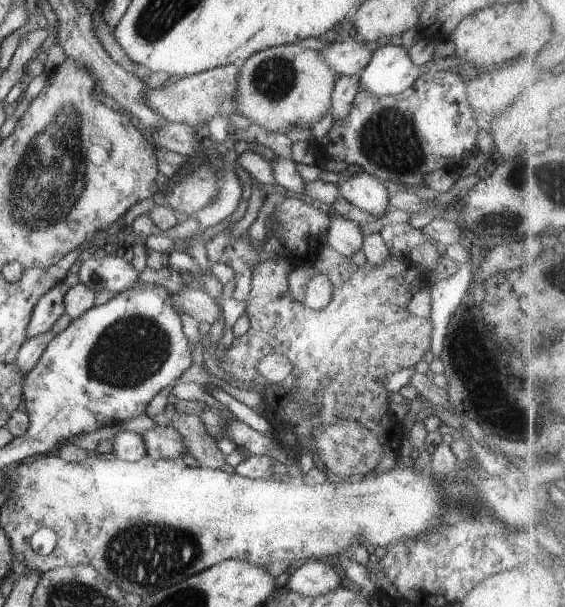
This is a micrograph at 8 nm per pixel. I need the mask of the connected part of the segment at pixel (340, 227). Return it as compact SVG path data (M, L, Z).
M335 210L329 211L329 226L325 238L334 251L346 257L352 257L363 246L365 238L360 226L353 220L345 219Z

